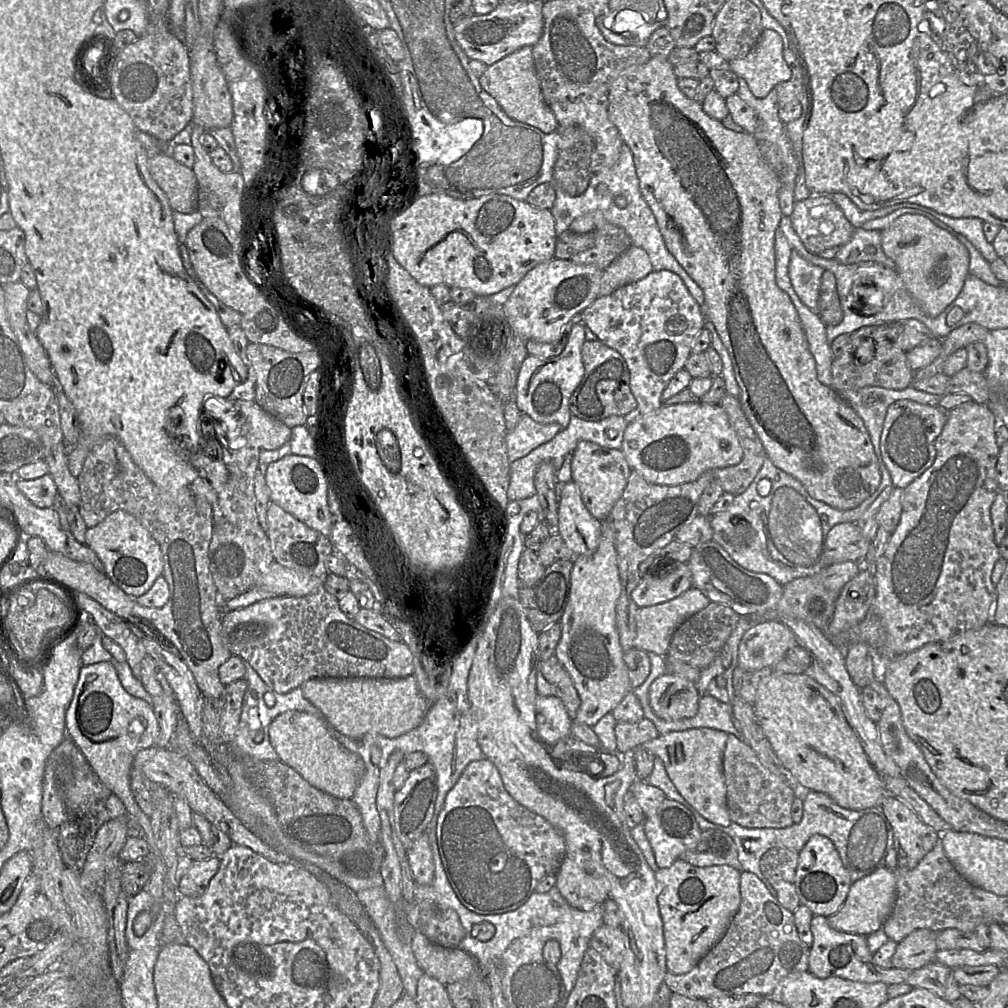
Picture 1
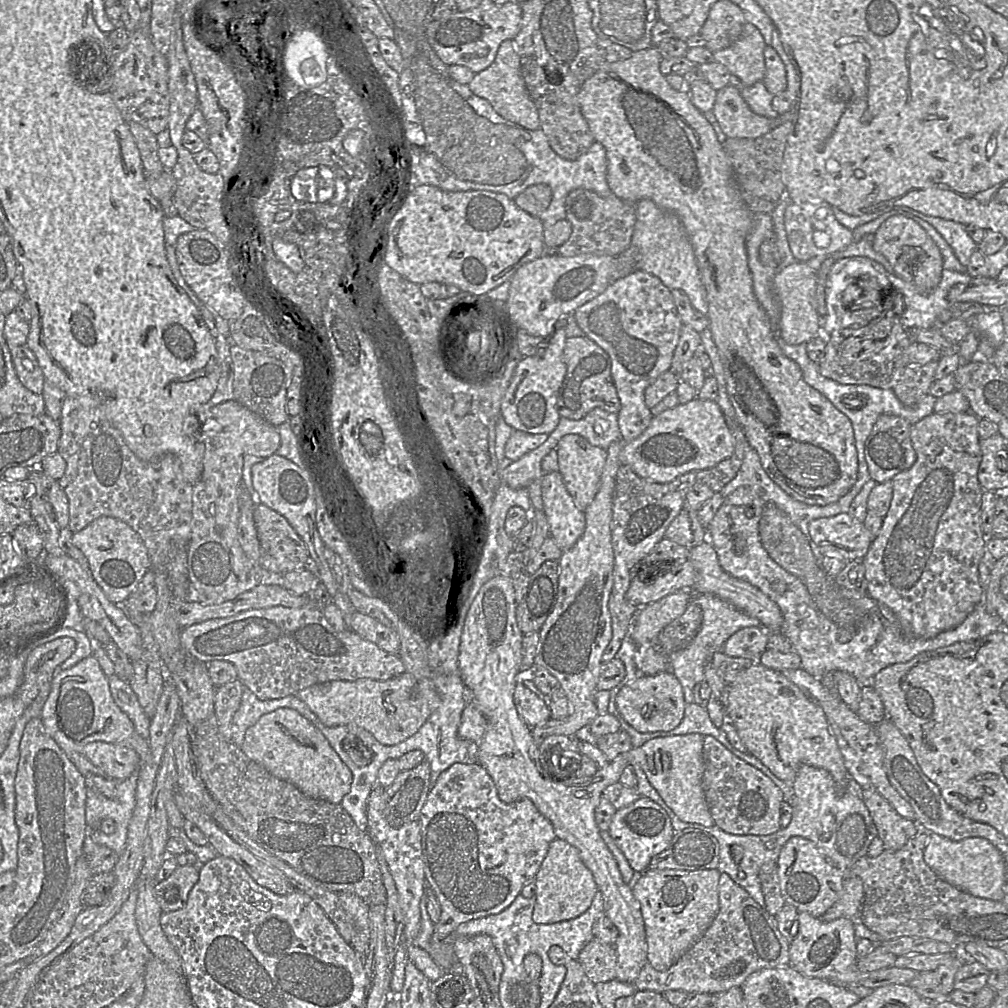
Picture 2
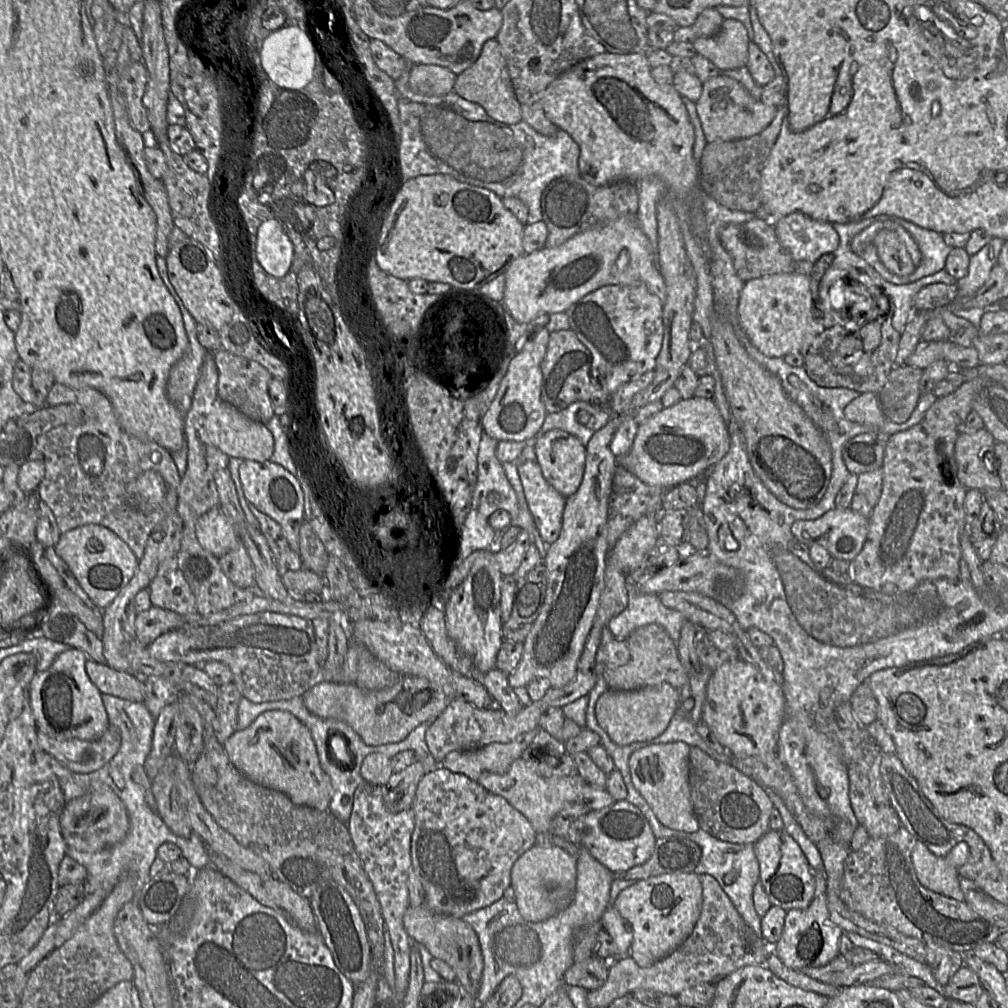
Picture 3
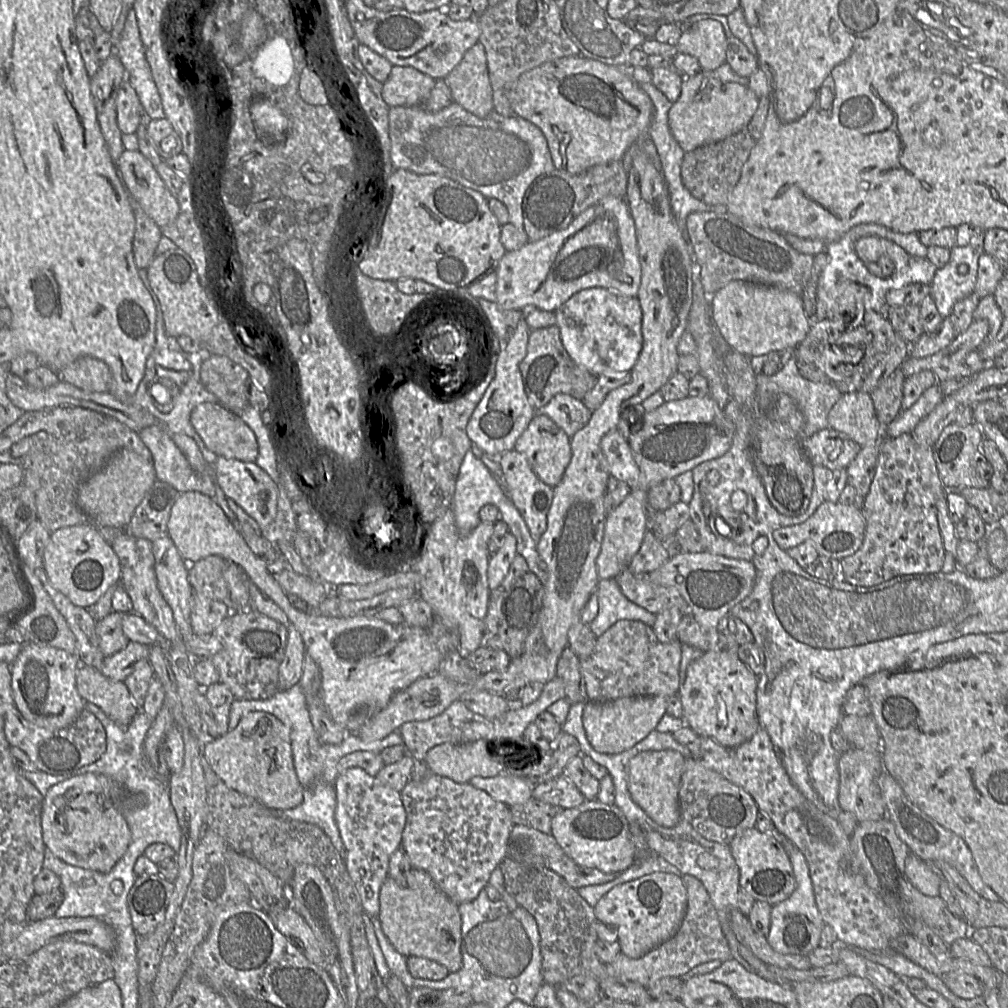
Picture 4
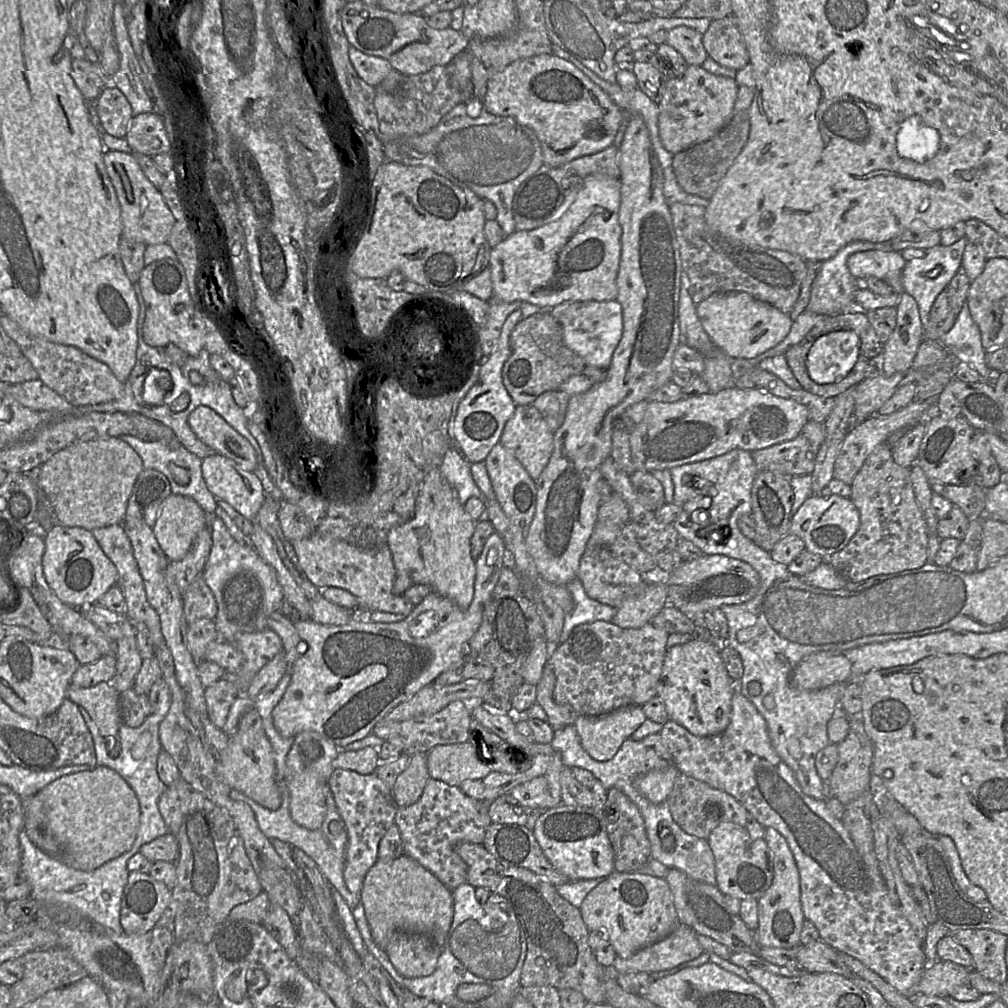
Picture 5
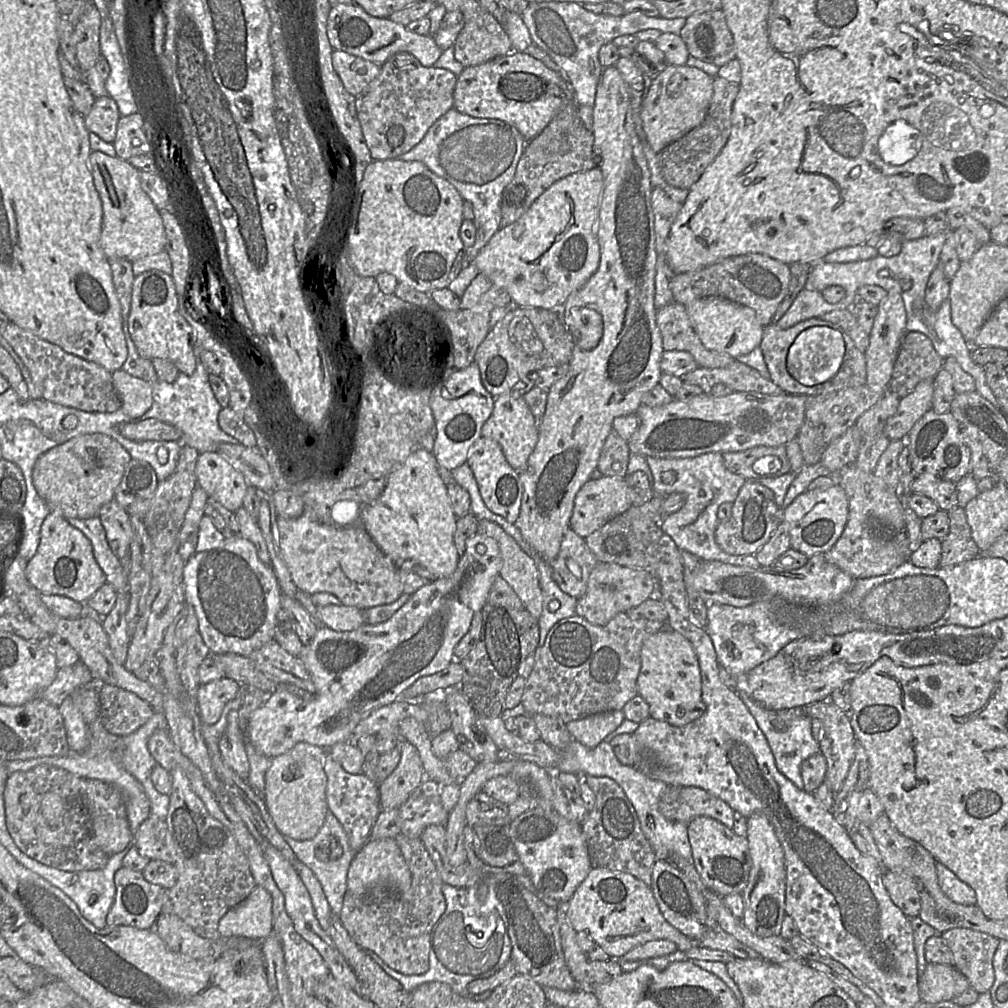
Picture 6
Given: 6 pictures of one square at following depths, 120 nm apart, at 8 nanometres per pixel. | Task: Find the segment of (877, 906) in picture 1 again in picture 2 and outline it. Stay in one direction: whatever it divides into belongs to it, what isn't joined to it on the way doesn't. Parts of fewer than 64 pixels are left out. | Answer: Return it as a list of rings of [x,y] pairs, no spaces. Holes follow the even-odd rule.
[[[850,877],[843,880],[841,897],[834,905],[820,918],[825,921],[833,921],[845,918],[858,921],[863,905],[864,888],[860,877]]]

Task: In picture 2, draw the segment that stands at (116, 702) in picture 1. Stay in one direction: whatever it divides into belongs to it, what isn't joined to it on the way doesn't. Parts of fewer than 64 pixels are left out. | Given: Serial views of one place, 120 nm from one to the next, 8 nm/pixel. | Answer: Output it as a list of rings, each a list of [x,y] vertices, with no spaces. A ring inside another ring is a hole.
[[[93,655],[55,674],[50,682],[50,693],[41,719],[50,736],[87,778],[89,791],[112,797],[115,792],[115,779],[106,777],[103,771],[83,754],[83,748],[92,742],[123,744],[139,753],[142,763],[151,758],[151,750],[149,737],[138,735],[129,716],[116,704],[110,690],[109,678]]]

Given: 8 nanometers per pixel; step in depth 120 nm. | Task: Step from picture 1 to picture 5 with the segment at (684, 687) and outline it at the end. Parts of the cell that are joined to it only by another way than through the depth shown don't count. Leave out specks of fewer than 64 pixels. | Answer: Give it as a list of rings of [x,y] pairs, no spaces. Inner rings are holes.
[[[626,706],[601,716],[578,716],[574,725],[584,750],[595,760],[608,761],[646,720],[642,706]]]

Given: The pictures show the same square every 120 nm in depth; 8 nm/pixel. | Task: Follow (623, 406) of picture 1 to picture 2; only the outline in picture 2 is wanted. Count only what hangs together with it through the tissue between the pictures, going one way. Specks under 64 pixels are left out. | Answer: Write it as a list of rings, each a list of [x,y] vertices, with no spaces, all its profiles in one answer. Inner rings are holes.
[[[585,336],[568,337],[563,360],[566,374],[558,391],[556,404],[560,417],[578,420],[595,408],[616,414],[619,412],[620,400],[611,375],[611,360],[600,346]]]

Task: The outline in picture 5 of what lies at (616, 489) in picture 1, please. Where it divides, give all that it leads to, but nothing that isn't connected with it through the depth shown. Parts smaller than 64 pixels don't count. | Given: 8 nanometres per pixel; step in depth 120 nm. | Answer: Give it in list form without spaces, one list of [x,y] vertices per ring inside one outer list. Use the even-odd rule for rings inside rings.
[[[518,405],[499,442],[514,454],[535,480],[550,459],[553,437],[554,431],[533,405]]]

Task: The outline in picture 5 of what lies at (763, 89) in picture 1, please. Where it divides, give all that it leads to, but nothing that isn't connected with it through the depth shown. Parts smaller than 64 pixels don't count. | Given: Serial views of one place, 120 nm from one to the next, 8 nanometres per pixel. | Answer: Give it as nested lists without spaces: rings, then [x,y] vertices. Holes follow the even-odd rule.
[[[678,26],[669,30],[666,44],[679,52],[688,65],[701,66],[708,58],[702,43],[702,33],[693,28]]]

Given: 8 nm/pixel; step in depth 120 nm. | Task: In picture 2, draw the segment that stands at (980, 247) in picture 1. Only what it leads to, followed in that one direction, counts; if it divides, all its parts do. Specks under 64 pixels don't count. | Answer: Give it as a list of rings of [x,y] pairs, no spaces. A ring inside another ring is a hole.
[[[922,215],[918,219],[934,227],[953,249],[958,261],[967,266],[972,253],[978,250],[978,245],[972,240],[964,224],[928,215]]]

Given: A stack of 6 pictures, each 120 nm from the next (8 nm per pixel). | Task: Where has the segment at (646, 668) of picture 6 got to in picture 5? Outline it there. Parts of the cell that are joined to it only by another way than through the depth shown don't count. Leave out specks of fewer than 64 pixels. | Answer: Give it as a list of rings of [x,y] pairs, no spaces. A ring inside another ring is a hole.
[[[693,638],[668,649],[657,696],[664,702],[669,719],[692,734],[705,737],[723,732],[730,723],[736,690],[737,683],[729,676],[719,649],[709,640]]]

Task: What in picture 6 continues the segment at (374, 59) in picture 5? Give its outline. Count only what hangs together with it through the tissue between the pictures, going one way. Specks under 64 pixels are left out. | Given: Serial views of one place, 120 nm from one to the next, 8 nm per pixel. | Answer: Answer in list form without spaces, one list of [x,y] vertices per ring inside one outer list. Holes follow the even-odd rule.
[[[342,50],[332,53],[333,68],[345,89],[357,97],[378,76],[381,65]]]

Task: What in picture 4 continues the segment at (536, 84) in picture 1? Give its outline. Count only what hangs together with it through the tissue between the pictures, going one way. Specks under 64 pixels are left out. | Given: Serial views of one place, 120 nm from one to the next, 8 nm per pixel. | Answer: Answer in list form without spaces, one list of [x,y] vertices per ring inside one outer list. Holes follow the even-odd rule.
[[[477,42],[444,78],[453,101],[479,118],[493,110],[492,88],[484,46]]]

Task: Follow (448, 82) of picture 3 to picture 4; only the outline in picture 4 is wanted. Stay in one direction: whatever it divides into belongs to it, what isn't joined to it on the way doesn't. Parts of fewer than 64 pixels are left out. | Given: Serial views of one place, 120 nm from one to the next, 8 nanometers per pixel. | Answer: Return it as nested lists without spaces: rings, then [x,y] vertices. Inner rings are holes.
[[[393,65],[383,83],[382,98],[389,107],[420,105],[427,99],[436,80],[410,66]]]

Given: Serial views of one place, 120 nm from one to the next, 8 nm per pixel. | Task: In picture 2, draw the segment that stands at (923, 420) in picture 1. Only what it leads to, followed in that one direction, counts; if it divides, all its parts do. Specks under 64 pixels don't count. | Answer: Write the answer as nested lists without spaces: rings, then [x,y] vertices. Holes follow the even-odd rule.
[[[883,414],[878,418],[864,448],[864,457],[872,480],[877,483],[891,481],[894,476],[913,466],[916,453],[910,437],[911,428],[912,424],[899,416]]]

